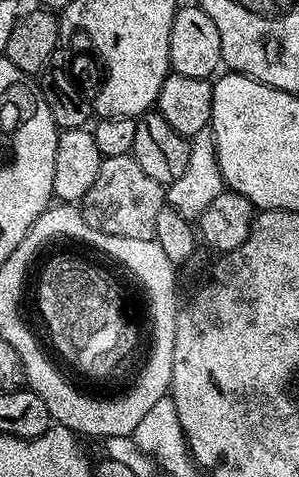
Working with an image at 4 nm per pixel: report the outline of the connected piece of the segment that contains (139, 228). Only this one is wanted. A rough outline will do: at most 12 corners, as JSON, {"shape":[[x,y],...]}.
{"shape":[[132,155],[102,160],[83,219],[127,239],[154,239],[167,204]]}

